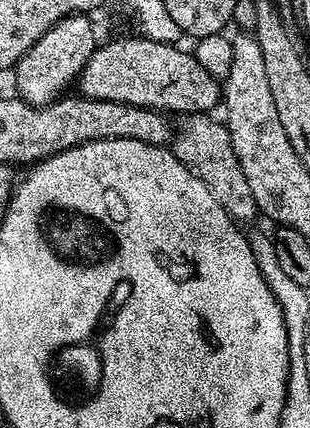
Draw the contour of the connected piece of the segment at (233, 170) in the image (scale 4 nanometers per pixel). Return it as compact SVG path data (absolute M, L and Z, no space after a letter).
M208 113L191 114L180 119L181 131L176 131L171 142L173 155L193 173L203 180L207 188L219 200L219 204L238 224L246 224L259 211L255 204L255 196L251 196L251 188L247 184L247 176L243 176L243 168L235 156L232 144L229 143L229 127L220 121L212 122Z

